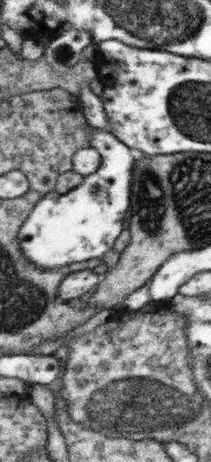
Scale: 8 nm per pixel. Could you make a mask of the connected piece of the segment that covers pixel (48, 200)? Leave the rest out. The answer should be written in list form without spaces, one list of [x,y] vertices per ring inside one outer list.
[[[89,123],[86,129],[90,133],[90,147],[96,148],[103,157],[102,166],[66,194],[45,193],[19,231],[19,247],[40,270],[50,272],[90,258],[100,258],[114,246],[118,234],[125,229],[124,223],[128,222],[126,212],[130,208],[136,153],[112,132],[93,128]]]

